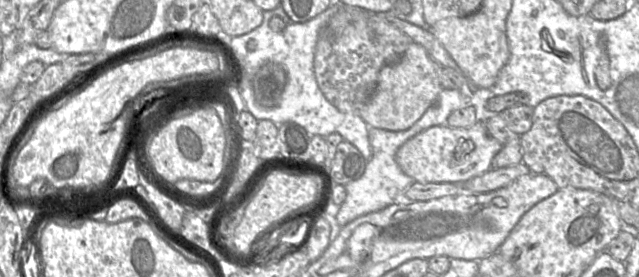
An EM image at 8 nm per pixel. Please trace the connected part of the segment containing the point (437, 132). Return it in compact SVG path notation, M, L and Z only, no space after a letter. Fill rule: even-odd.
M480 119L469 128L448 125L430 127L407 140L396 153L401 170L419 183L464 183L492 168L492 160L503 145L492 137Z

